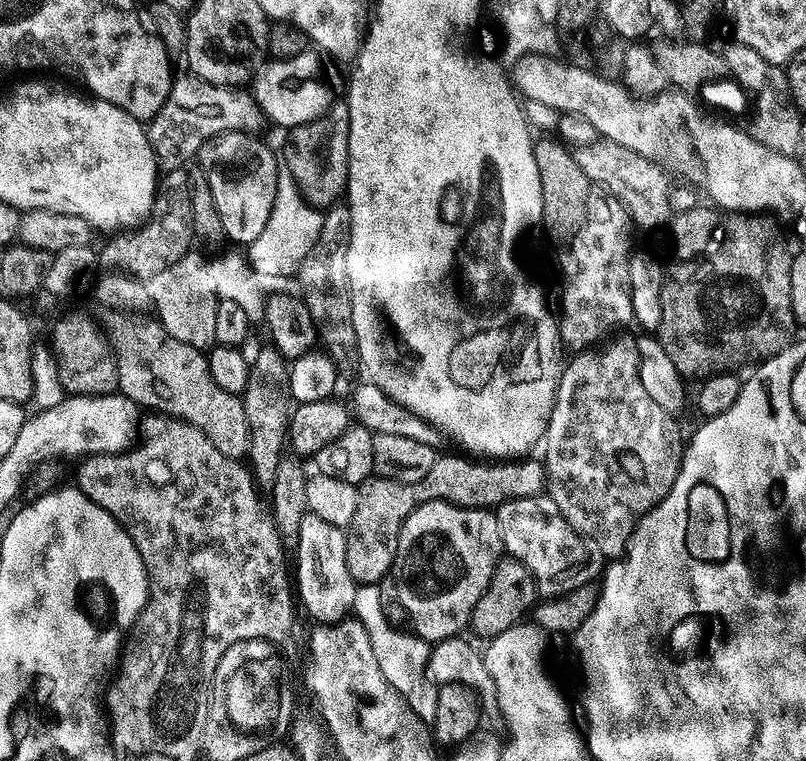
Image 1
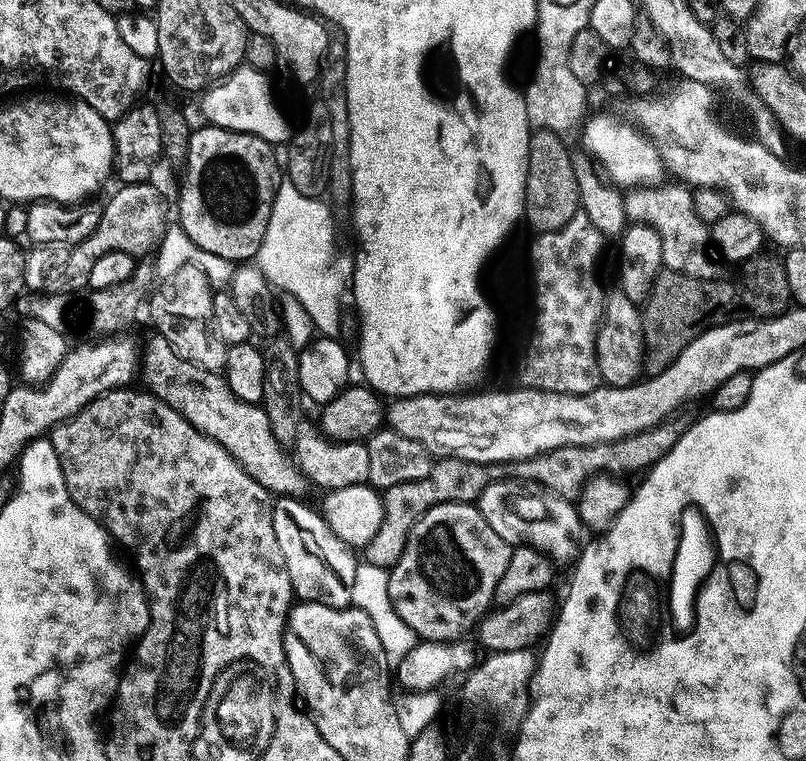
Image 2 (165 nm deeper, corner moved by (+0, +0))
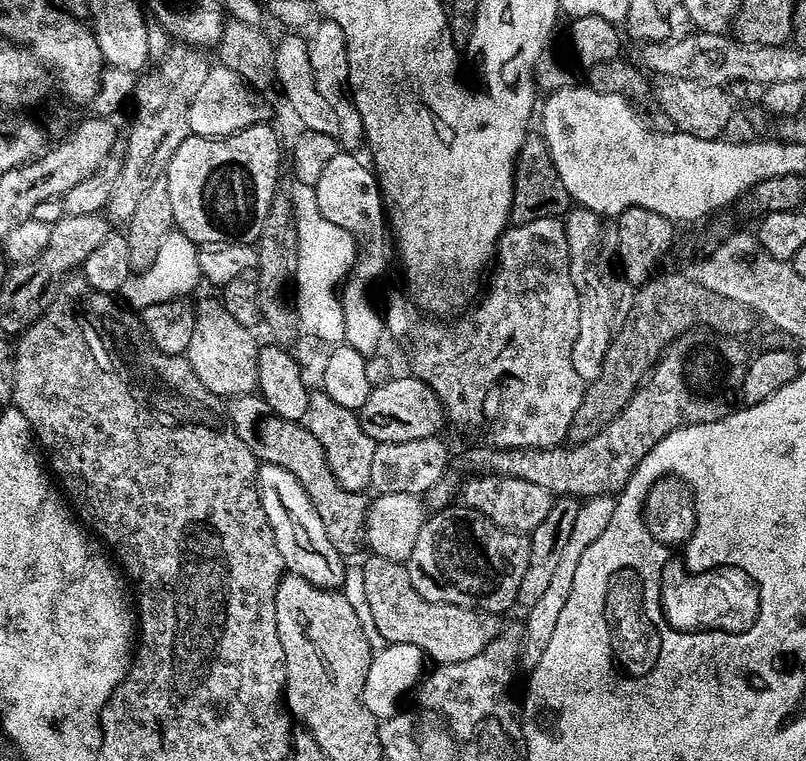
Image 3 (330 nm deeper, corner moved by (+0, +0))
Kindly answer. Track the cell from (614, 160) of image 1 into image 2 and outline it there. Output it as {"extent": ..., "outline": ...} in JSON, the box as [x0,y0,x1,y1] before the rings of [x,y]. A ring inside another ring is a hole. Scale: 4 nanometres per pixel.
{"extent":[624,182,722,280],"outline":[[[680,182],[665,183],[655,187],[637,187],[631,189],[624,196],[625,214],[629,221],[637,224],[649,224],[658,230],[658,238],[662,238],[662,262],[669,272],[686,274],[690,278],[702,278],[703,280],[719,280],[722,272],[718,265],[712,261],[710,250],[710,228],[704,224],[698,214],[695,213],[693,189]]]}

